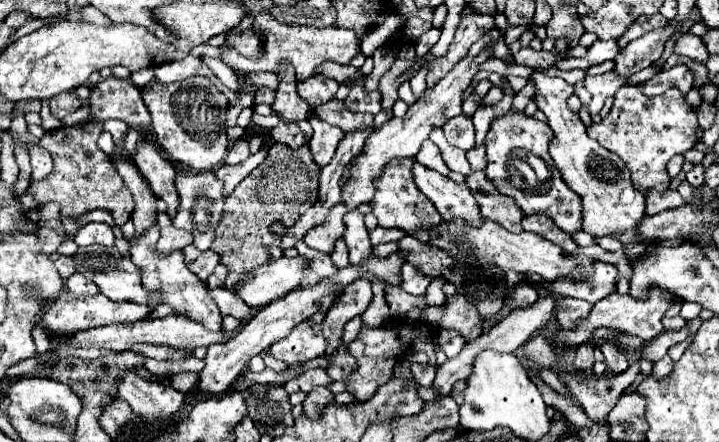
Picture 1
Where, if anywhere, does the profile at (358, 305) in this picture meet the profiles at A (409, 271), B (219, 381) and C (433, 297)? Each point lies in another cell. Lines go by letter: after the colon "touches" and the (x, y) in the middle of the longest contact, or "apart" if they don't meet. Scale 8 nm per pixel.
A: apart
B: touches (351, 282)
C: apart

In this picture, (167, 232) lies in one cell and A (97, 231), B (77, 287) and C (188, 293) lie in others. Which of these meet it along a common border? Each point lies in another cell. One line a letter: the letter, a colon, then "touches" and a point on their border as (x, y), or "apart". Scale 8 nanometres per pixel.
A: apart
B: apart
C: touches (158, 241)

